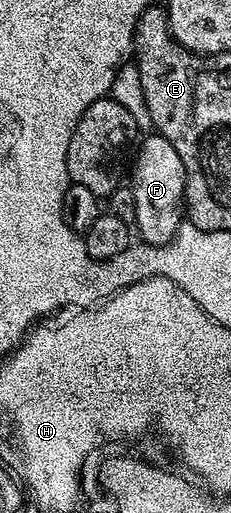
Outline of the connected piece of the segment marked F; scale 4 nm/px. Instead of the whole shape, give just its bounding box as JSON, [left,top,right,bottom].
[130,132,186,246]

